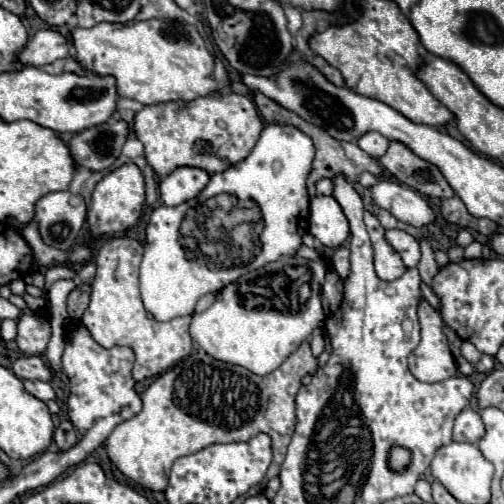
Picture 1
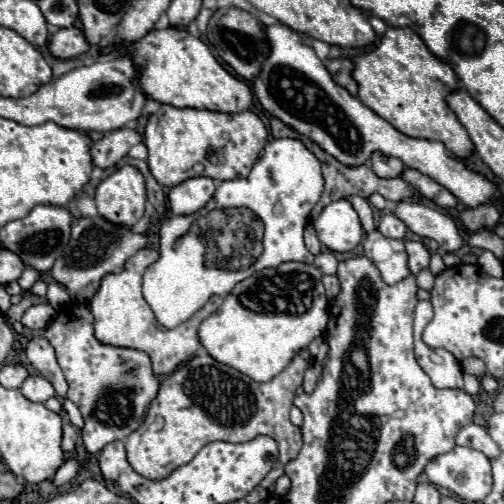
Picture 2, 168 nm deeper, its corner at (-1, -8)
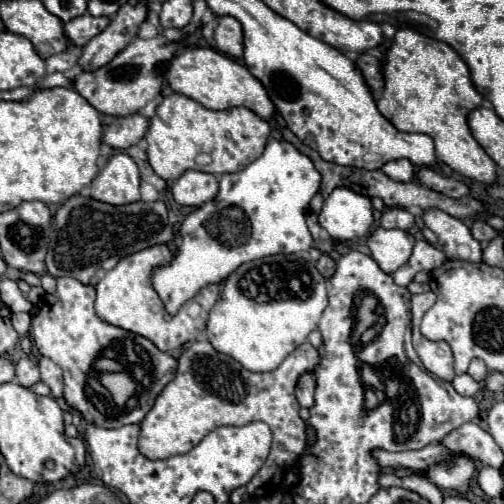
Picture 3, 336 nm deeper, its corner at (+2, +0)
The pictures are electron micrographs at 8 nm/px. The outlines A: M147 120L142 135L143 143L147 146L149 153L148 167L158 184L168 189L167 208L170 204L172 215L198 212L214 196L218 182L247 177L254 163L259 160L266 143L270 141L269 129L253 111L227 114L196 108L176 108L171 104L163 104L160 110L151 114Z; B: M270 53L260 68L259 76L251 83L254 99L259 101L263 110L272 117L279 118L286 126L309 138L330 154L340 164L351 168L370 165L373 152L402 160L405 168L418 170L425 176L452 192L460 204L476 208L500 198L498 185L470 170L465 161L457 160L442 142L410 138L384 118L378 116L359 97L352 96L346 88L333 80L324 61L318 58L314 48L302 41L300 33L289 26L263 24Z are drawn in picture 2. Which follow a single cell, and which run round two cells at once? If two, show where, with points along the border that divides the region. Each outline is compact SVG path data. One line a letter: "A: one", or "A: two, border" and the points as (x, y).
A: two, border (216, 183), (211, 177), (195, 175), (176, 183), (168, 189)
B: one

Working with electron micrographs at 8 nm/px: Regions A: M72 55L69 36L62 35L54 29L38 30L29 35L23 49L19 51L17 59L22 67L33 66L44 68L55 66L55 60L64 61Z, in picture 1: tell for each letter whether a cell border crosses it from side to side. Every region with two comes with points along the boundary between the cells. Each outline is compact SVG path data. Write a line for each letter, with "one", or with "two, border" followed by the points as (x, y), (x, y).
A: one

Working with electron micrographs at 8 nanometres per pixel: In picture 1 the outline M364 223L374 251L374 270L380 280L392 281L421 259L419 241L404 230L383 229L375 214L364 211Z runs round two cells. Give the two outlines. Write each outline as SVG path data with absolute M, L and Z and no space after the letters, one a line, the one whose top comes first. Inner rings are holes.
M364 211L364 223L374 251L374 270L380 280L392 281L403 276L407 267L401 255L385 241L383 226L375 214Z
M397 227L385 229L384 237L385 241L401 255L403 265L407 269L417 267L422 255L417 238L404 230L398 230Z

